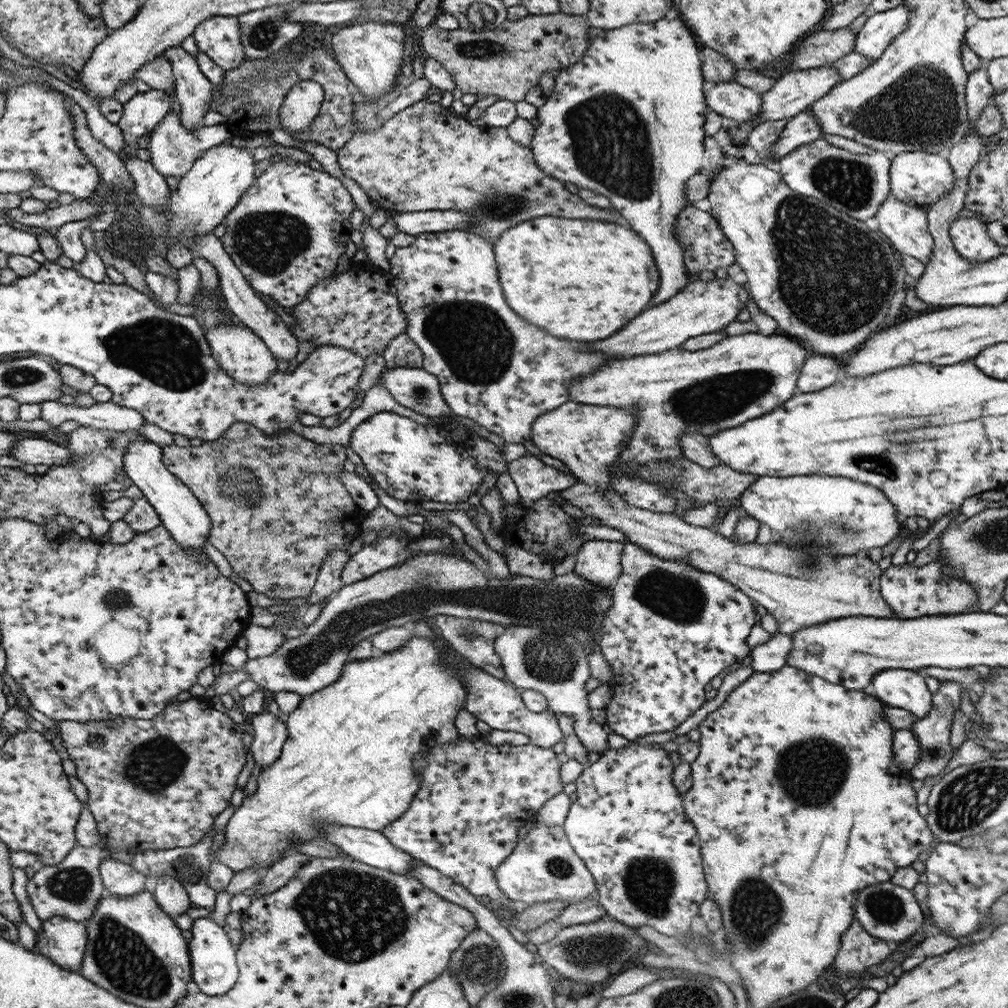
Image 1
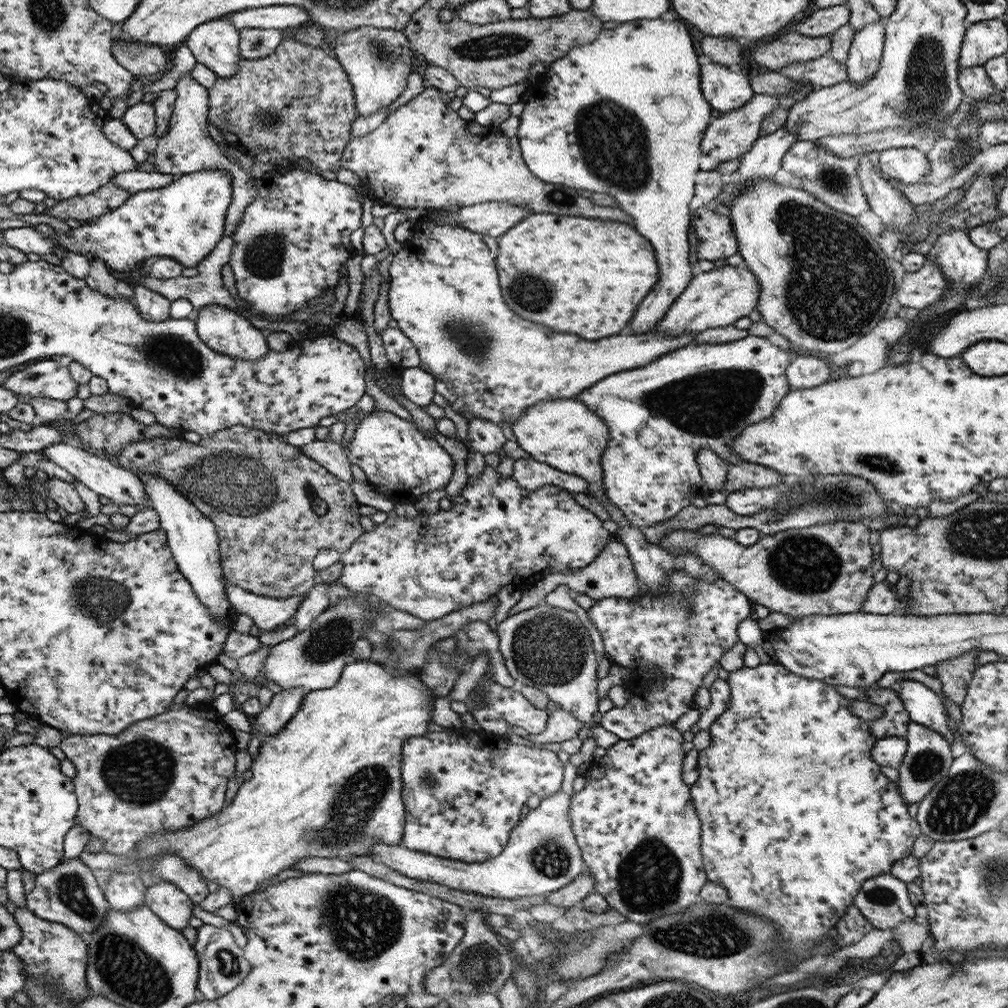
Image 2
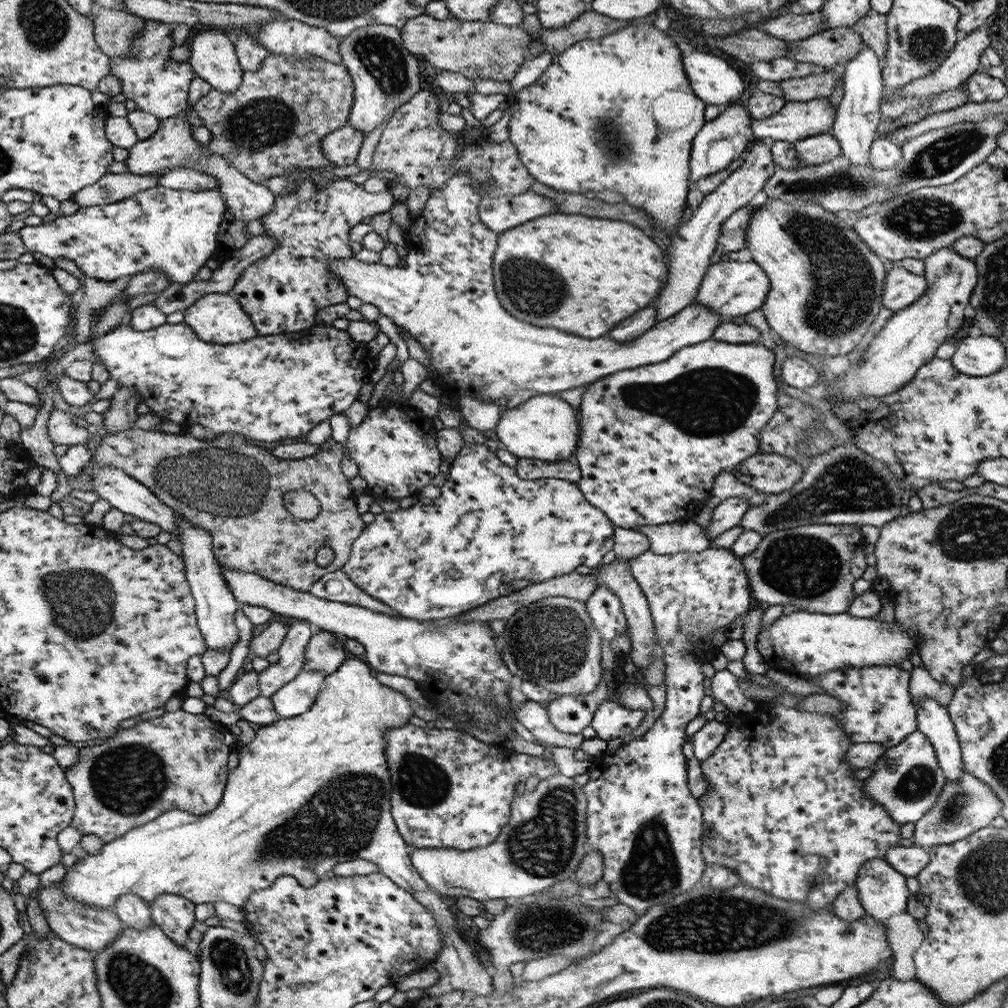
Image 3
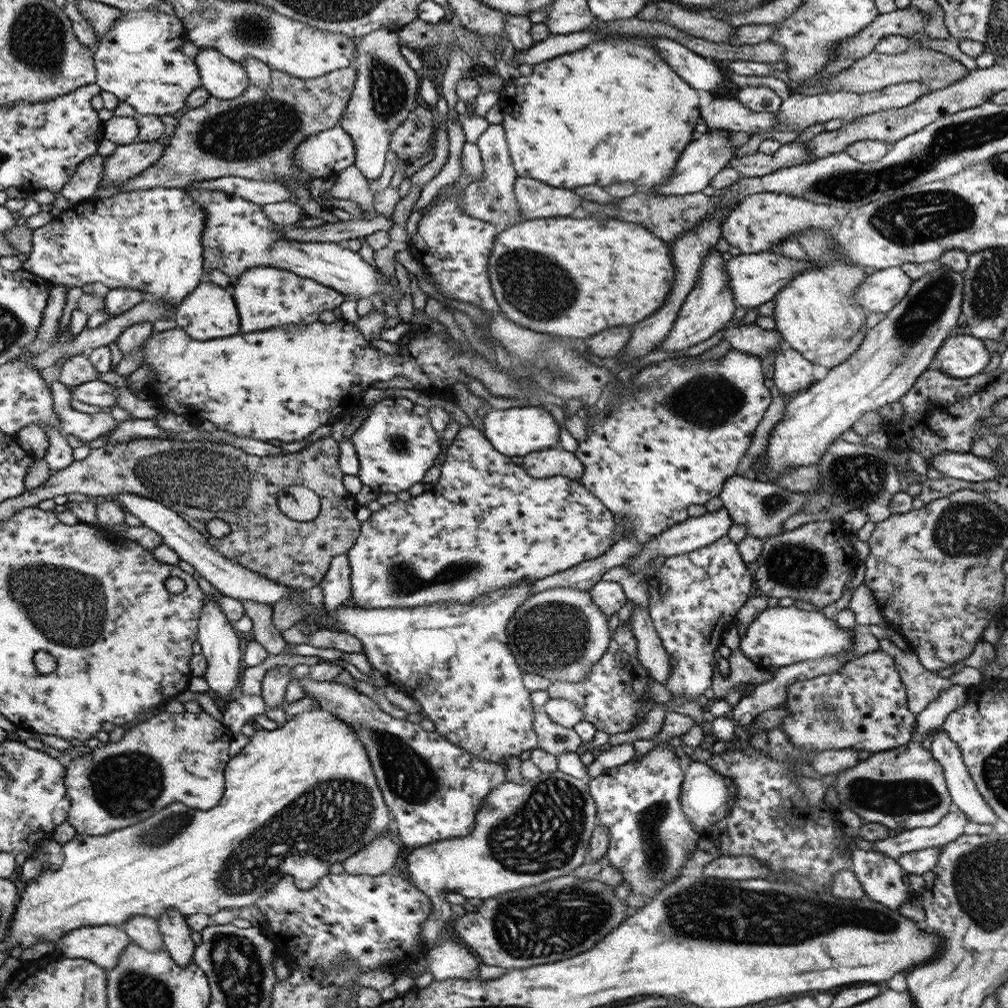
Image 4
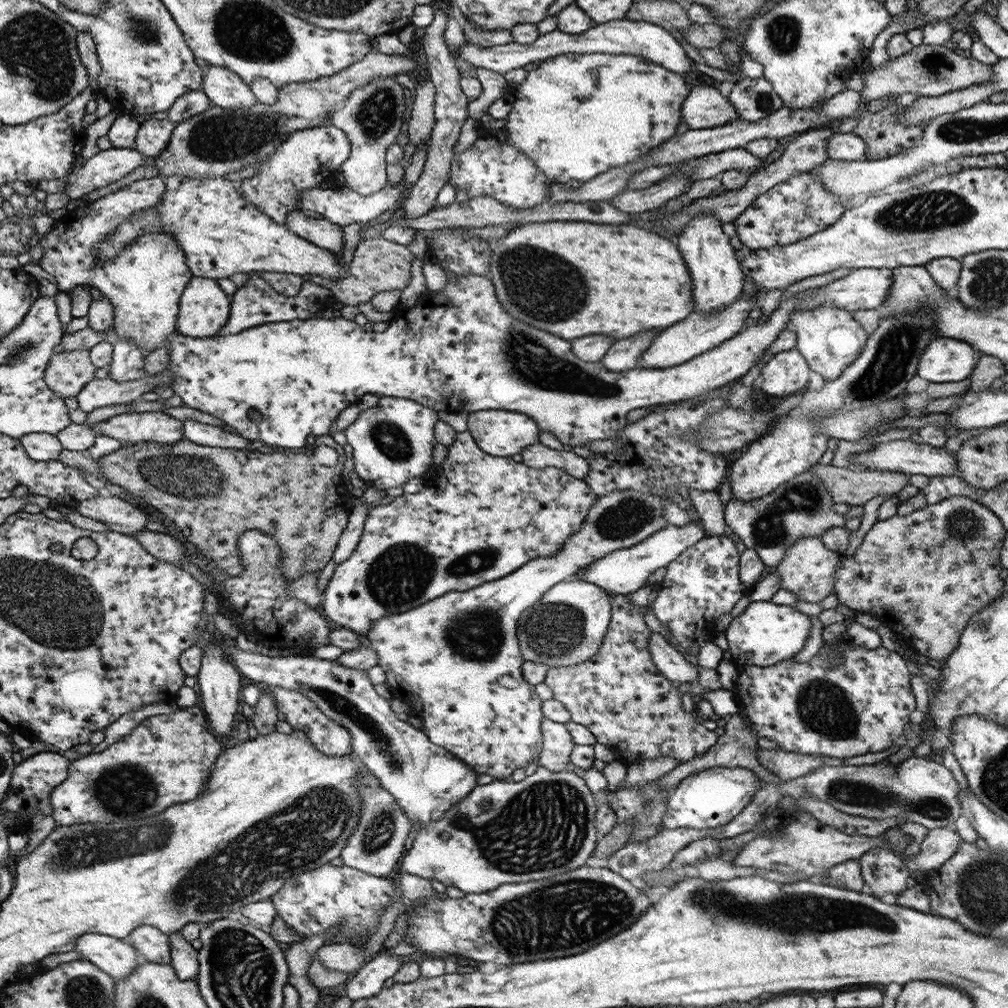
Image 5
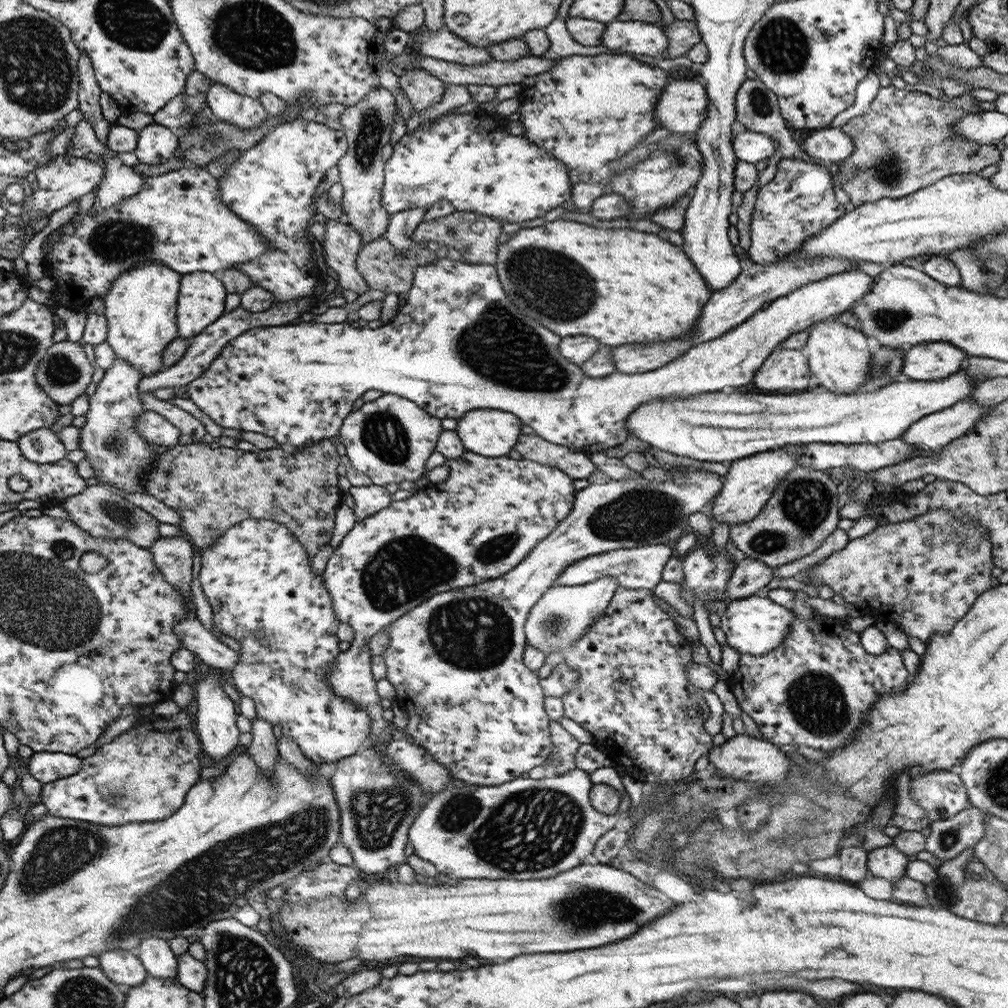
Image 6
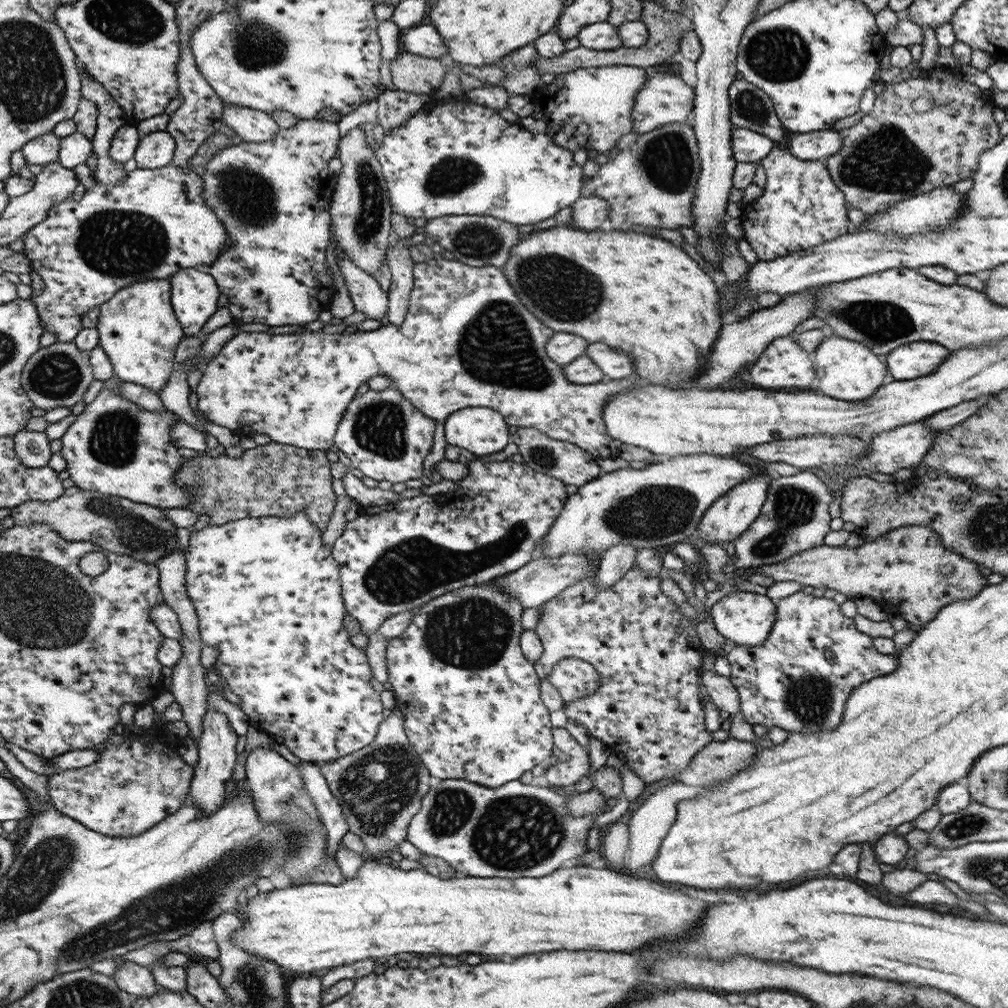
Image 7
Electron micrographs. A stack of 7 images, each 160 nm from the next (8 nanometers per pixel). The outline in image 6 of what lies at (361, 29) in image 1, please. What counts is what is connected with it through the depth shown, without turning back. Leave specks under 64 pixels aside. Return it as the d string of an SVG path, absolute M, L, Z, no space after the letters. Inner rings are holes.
M379 85L372 89L355 105L347 107L339 115L342 130L347 135L347 152L337 164L340 184L344 194L341 200L342 212L348 225L360 231L361 246L380 240L386 234L390 214L384 210L382 203L382 184L384 184L384 162L382 148L389 143L393 122L395 122L396 98L386 88Z

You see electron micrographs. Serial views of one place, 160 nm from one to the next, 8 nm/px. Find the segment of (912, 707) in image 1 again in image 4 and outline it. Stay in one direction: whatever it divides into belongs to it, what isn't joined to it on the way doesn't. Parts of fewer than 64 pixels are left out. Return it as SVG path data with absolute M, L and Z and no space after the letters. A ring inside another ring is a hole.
M942 728L933 732L930 744L932 755L942 767L944 778L954 806L964 811L968 820L996 828L999 820L978 792L968 768L963 764L959 746Z

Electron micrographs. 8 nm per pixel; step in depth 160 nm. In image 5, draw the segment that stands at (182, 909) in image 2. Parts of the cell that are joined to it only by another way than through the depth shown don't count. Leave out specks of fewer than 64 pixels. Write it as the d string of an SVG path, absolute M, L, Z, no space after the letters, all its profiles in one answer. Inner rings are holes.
M182 932L169 934L169 945L171 946L170 964L180 979L196 979L198 974L198 960L196 960L196 950L190 946Z

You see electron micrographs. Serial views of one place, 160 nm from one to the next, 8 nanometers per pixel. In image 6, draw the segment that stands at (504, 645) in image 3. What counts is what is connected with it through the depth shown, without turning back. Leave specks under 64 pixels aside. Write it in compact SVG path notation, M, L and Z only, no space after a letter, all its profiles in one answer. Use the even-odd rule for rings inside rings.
M611 576L602 577L578 587L551 587L527 616L527 644L539 648L547 655L570 648L575 644L575 640L583 638L590 624L595 624L605 614L618 588L615 578Z

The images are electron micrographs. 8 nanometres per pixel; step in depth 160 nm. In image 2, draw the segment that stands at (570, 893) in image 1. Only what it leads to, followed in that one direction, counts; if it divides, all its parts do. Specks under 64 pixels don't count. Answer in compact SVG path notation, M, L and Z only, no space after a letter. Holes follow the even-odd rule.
M563 790L555 792L548 798L542 798L540 805L536 809L530 809L512 830L509 842L505 850L500 855L485 860L484 862L460 862L449 858L440 858L432 854L418 852L406 848L404 845L387 845L382 841L374 841L371 846L371 857L380 864L386 864L394 872L403 874L416 880L425 880L440 883L450 888L464 891L471 890L471 893L478 893L485 897L496 898L530 898L539 894L549 894L560 890L579 878L586 869L586 862L583 860L582 849L575 837L575 830L572 829L570 820L570 804L572 794Z

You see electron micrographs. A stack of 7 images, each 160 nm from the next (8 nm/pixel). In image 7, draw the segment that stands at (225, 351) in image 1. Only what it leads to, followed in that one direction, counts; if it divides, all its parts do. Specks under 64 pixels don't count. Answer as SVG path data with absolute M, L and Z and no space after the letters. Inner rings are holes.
M184 268L170 277L171 303L185 336L192 336L216 312L220 289L203 268Z

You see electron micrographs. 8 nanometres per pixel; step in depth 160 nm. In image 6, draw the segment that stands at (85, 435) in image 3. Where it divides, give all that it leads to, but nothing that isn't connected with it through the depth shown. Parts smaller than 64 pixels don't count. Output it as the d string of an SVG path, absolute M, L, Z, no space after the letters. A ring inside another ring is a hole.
M144 411L135 424L137 432L150 443L176 446L182 444L185 437L171 422L154 411Z

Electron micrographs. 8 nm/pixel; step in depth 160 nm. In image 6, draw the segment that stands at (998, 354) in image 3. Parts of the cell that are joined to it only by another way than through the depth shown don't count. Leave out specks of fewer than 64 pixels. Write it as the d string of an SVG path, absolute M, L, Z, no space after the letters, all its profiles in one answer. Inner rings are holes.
M921 343L904 352L903 376L912 380L942 380L964 367L968 356L948 343Z

